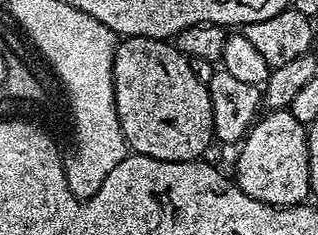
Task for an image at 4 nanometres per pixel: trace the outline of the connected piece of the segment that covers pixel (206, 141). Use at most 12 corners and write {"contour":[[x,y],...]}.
{"contour":[[173,42],[114,48],[126,146],[165,163],[215,142],[212,101]]}

